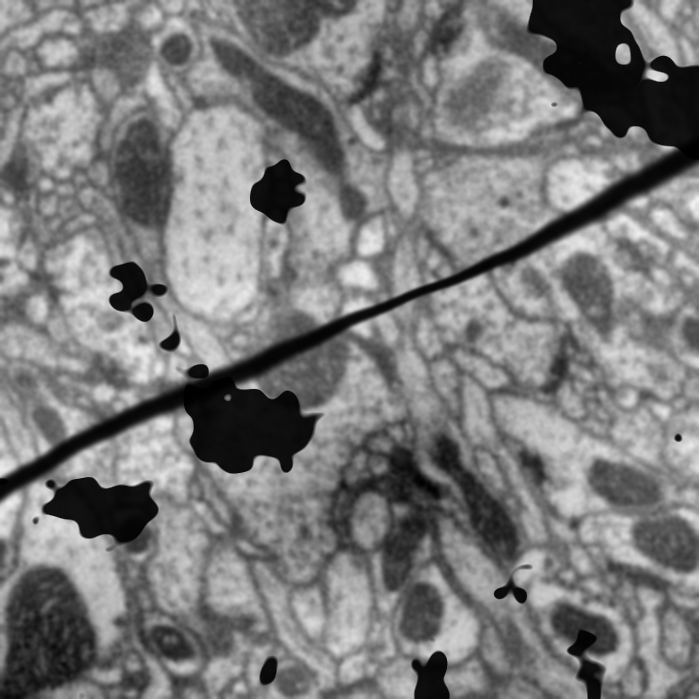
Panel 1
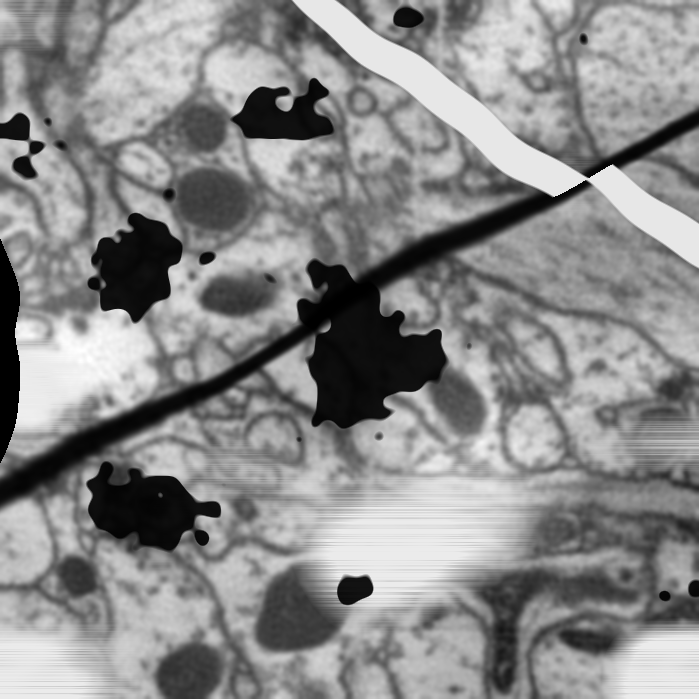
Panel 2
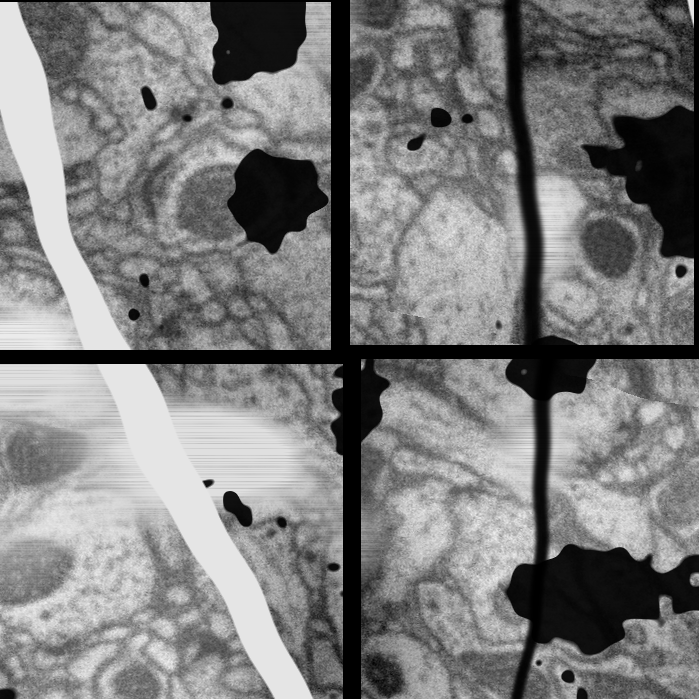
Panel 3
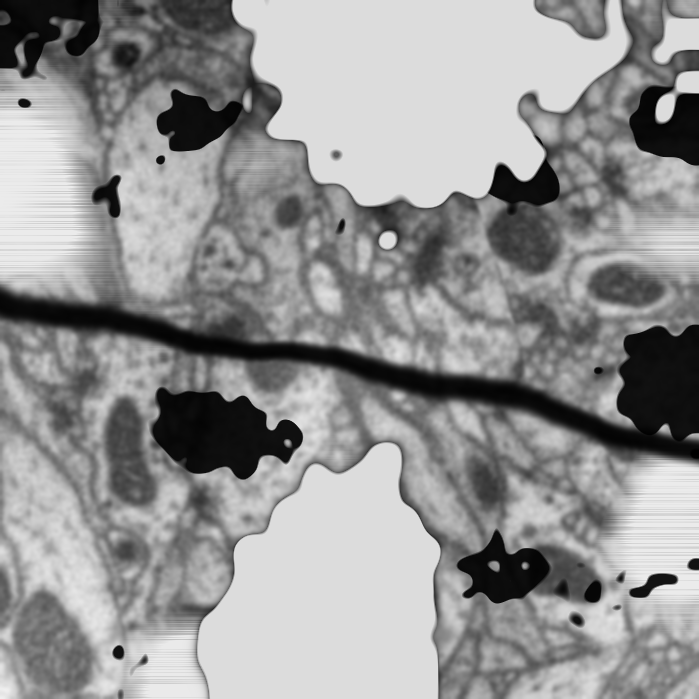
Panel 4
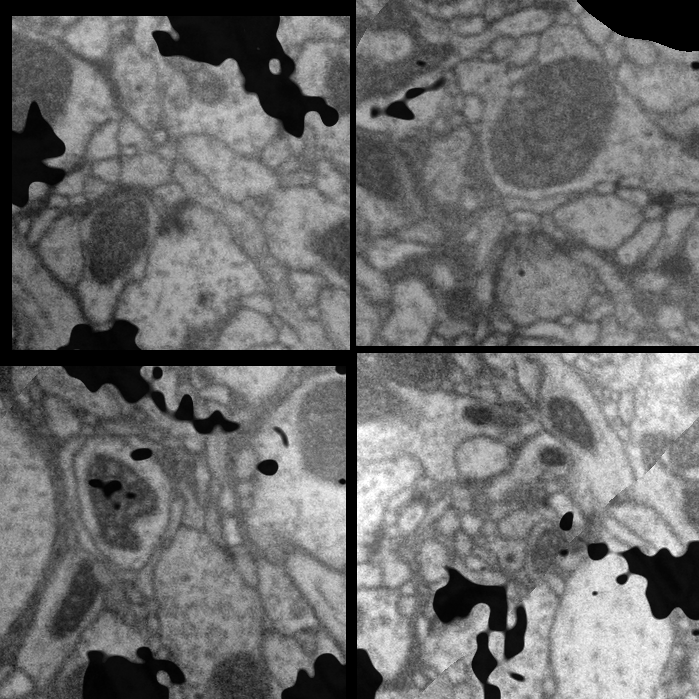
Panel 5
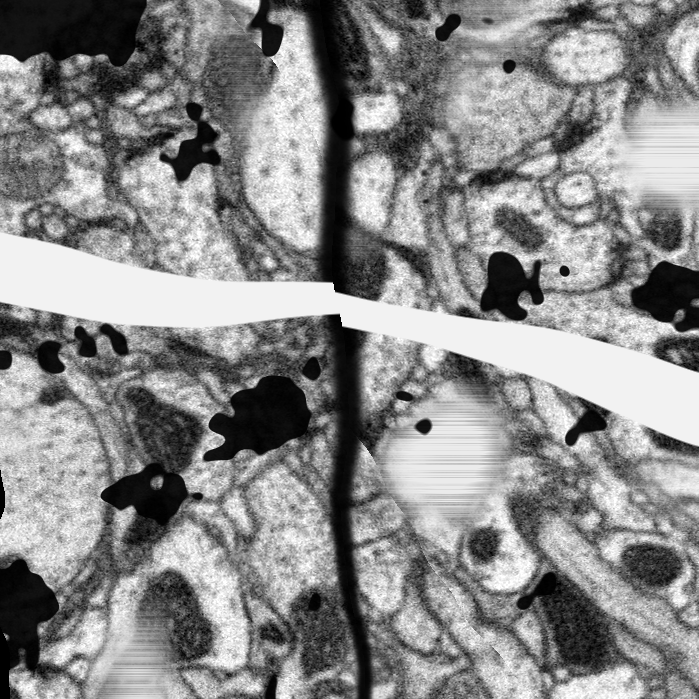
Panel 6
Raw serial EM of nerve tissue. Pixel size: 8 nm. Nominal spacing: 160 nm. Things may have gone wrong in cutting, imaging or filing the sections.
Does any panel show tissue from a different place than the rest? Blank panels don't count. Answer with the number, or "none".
2

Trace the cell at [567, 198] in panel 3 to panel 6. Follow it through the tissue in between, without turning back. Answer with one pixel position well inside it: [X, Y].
[364, 194]

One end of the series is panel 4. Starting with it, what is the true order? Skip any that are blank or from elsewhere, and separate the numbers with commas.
4, 1, 6, 5, 3

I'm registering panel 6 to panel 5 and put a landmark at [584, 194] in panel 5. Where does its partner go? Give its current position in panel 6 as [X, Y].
[540, 33]

